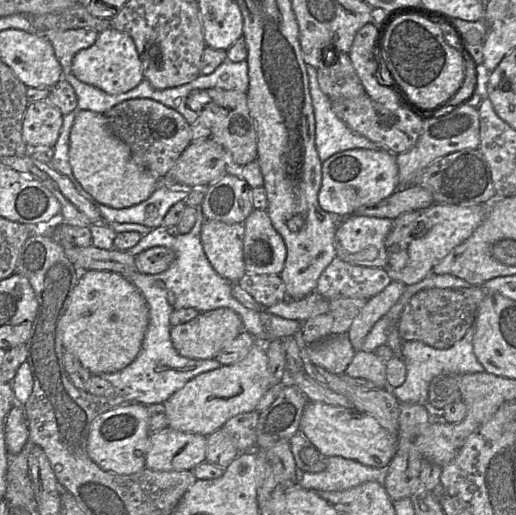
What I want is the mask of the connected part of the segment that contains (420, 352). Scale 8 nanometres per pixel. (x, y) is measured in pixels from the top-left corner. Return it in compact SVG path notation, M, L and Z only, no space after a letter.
M475 324L461 340L447 349L433 348L421 341L409 341L409 344L402 344L399 349L399 355L395 356L400 357L406 365L406 379L401 386L391 389L392 394L401 404L419 404L427 407L430 421L434 421L432 416L436 415L434 413L435 410L429 406L428 390L431 381L435 377L441 375L457 377L466 373L480 373L485 371L473 351L474 333Z

